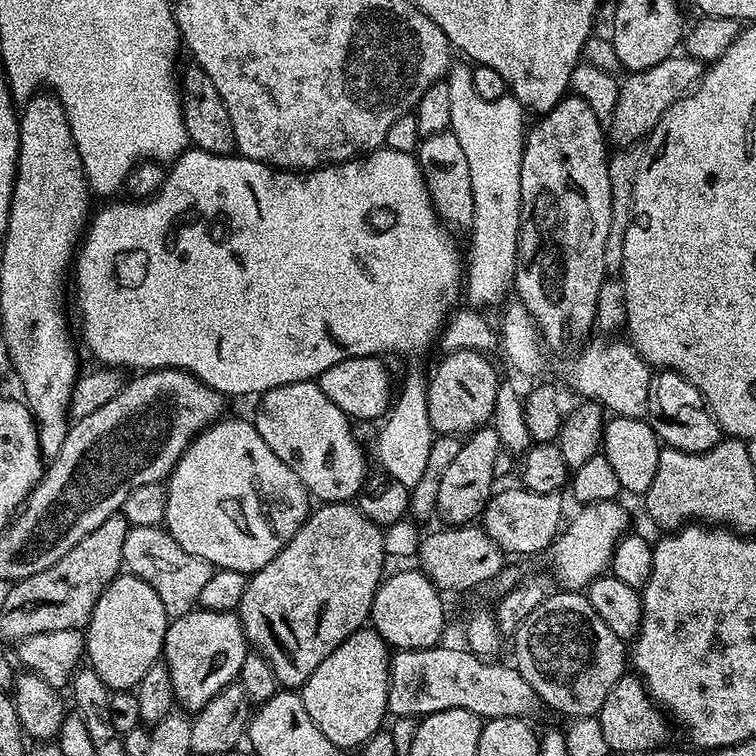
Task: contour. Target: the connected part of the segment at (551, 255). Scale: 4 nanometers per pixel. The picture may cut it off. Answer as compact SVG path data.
M575 94L565 95L564 99L559 100L552 109L548 112L543 113L539 117L540 120L536 125L531 125L530 131L527 133L525 142L524 142L524 153L522 154L522 210L520 211L520 237L518 238L518 248L516 249L516 274L514 277L514 292L517 292L519 303L523 304L524 309L530 313L532 320L536 324L536 327L543 339L547 341L549 345L553 344L554 347L560 348L564 344L564 340L580 340L583 341L585 337L589 335L588 331L593 331L595 322L596 322L596 303L598 302L598 290L604 285L606 279L606 269L604 266L604 247L606 246L606 234L610 234L610 222L612 221L612 191L610 190L610 174L608 173L608 157L610 155L610 144L606 139L606 128L602 125L601 117L594 114L594 110L588 105L582 97Z

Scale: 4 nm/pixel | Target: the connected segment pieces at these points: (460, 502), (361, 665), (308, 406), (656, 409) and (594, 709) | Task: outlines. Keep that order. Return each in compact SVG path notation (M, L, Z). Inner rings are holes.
M485 426L477 428L463 441L458 454L454 454L454 462L446 474L442 474L442 482L439 483L436 512L448 526L459 526L473 523L487 506L487 502L494 493L492 483L497 483L494 474L494 458L498 449L502 446L500 436L495 432L495 427Z
M365 626L343 640L299 689L306 714L310 714L318 730L330 738L337 750L359 749L360 745L385 727L384 716L389 715L389 663L390 645L377 631Z
M303 380L286 386L278 386L263 393L259 400L260 409L256 412L254 423L262 442L266 442L266 446L270 446L270 450L274 450L274 454L278 454L278 458L282 458L282 462L286 462L286 466L290 466L290 470L298 474L298 478L309 493L315 499L317 496L317 501L326 504L355 501L370 469L364 461L364 452L360 449L355 434L352 433L353 421L342 410L338 410L338 406L334 406L334 402L326 398L326 394L322 394L319 383Z
M660 370L653 375L650 386L650 402L648 403L648 425L656 431L661 445L673 448L679 452L703 454L706 450L714 450L722 439L720 424L712 417L711 412L703 403L687 404L684 400L671 400L668 396L693 396L697 390L684 376L676 372ZM660 396L664 396L660 400Z
M556 590L540 603L536 609L522 622L514 637L516 643L517 672L530 682L530 686L538 694L541 705L561 712L567 718L595 717L606 700L610 690L626 675L626 644L620 639L590 603L587 595L576 590Z

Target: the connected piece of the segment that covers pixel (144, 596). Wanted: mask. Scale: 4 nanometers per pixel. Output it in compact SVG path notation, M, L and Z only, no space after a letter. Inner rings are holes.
M131 574L115 576L86 625L86 660L112 692L135 690L146 670L161 659L170 617L162 598L142 578Z

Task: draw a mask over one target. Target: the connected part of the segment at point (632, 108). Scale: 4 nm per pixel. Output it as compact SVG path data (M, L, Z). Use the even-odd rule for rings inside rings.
M687 54L667 56L665 60L658 62L658 66L650 66L641 72L625 75L618 102L610 117L611 143L616 146L632 146L635 140L643 141L658 122L658 118L662 118L670 105L685 95L699 81L701 75L701 61Z

